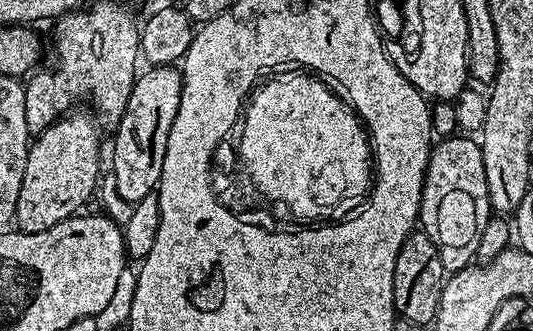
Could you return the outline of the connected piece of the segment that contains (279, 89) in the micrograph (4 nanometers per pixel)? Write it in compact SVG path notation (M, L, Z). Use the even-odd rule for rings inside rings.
M279 60L279 64L263 64L263 68L259 68L255 76L251 76L251 84L243 88L243 96L239 96L239 100L241 110L235 119L233 132L236 142L239 143L239 196L247 203L247 209L242 209L241 212L245 227L267 228L269 234L301 234L301 230L306 228L317 228L346 220L363 207L373 187L373 130L369 127L369 122L363 120L363 108L355 104L351 92L347 92L346 86L338 78L326 72L325 66L306 64L304 60Z

